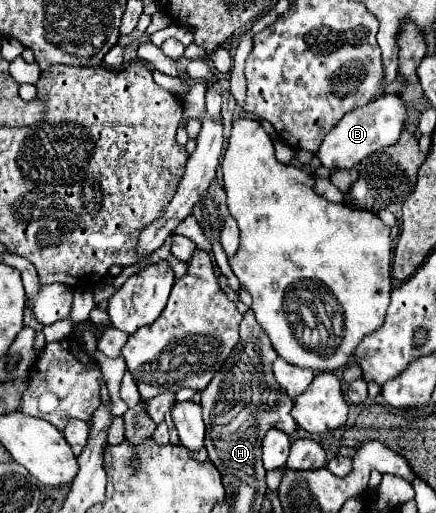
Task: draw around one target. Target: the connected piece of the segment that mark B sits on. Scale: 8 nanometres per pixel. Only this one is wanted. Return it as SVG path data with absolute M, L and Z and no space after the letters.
M383 93L375 101L347 113L335 125L335 129L323 139L323 143L317 151L317 157L329 169L351 169L361 159L369 157L371 153L379 151L381 147L397 143L401 137L401 131L405 129L405 119L407 119L407 105L399 97L399 93Z

